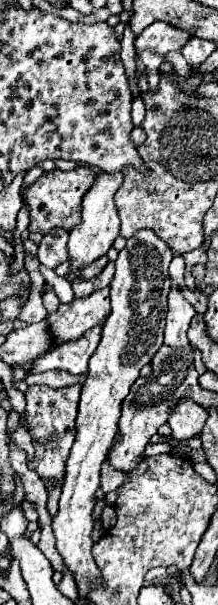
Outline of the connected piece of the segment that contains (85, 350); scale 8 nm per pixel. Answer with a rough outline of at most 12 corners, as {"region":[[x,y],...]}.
{"region":[[101,325],[31,363],[29,373],[63,369],[87,373]]}

